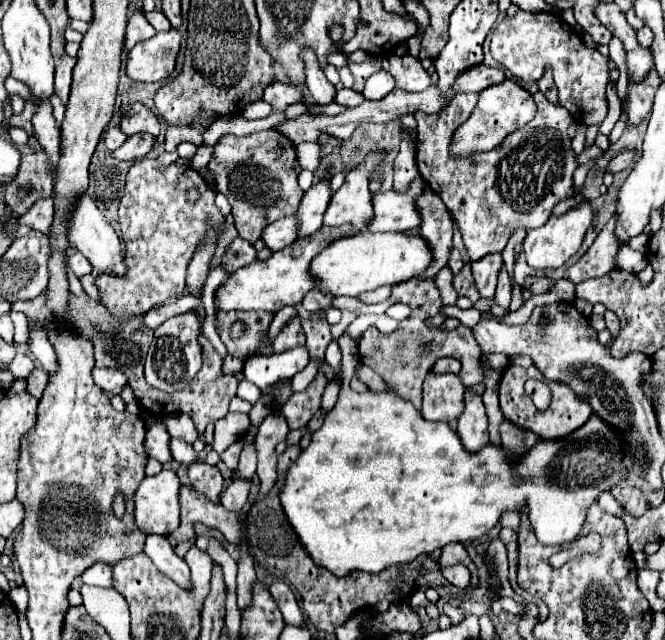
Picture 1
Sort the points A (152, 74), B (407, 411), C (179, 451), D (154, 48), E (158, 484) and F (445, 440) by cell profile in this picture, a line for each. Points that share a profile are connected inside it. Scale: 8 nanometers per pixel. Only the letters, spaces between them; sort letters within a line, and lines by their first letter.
A D
B F
C
E

